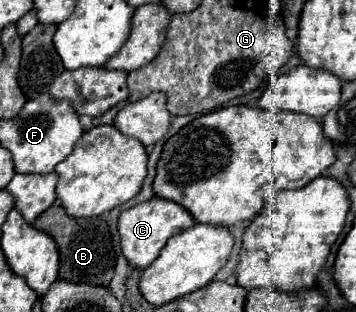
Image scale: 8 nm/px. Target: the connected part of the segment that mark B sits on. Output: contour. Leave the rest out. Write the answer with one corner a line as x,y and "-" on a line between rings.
52,205
32,225
36,225
36,229
42,229
54,237
58,251
60,251
60,279
66,279
72,283
108,287
108,283
112,281
112,275
114,275
114,267
116,267
116,253
114,253
108,223
104,219
100,219
100,217
76,219
76,217
70,217
62,209
62,205

